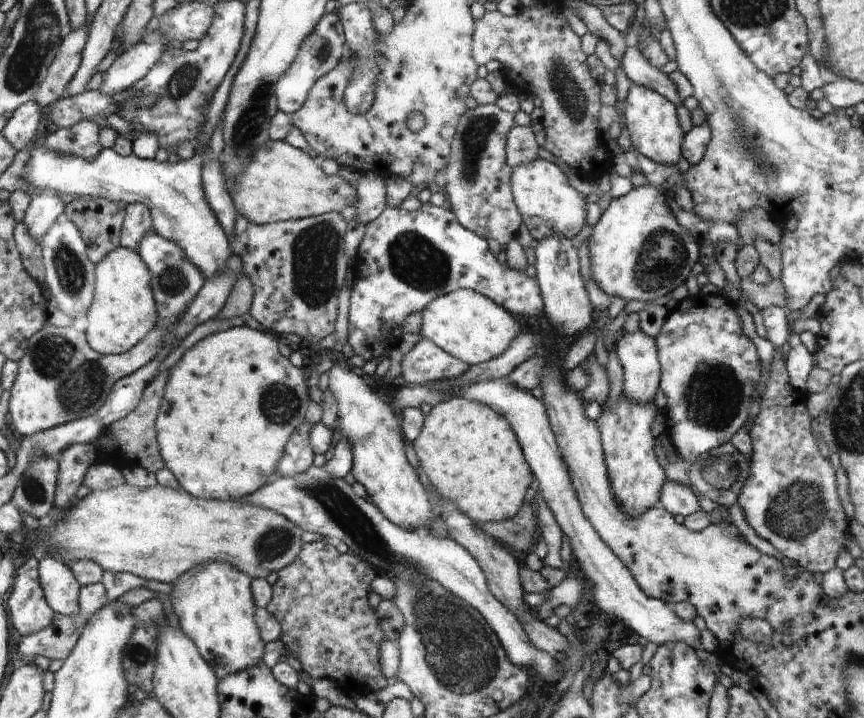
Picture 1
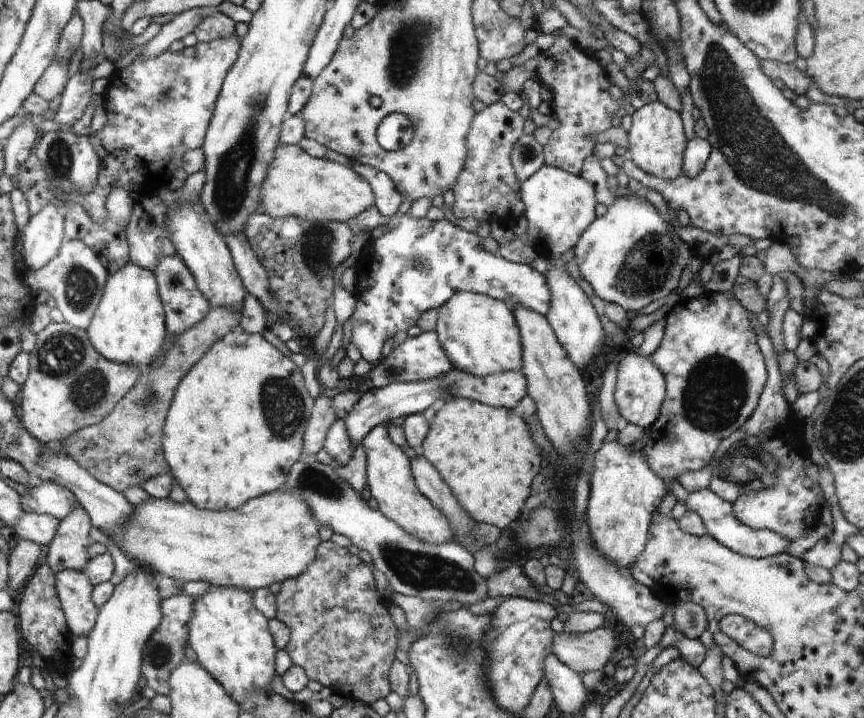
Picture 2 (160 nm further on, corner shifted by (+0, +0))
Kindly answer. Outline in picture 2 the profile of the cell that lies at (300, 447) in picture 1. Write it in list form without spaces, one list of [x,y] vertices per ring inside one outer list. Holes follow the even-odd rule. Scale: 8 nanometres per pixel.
[[[322,393],[316,398],[317,404],[305,432],[305,447],[310,453],[317,454],[322,450],[330,427],[338,419],[337,412],[331,403],[331,397]]]

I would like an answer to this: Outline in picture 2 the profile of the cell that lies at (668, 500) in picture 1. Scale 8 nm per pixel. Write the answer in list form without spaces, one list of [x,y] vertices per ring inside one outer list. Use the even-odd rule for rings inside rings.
[[[709,488],[695,493],[690,493],[686,502],[686,508],[690,512],[697,512],[698,516],[704,521],[707,533],[714,537],[720,544],[726,545],[729,549],[733,549],[747,557],[771,557],[777,554],[786,553],[791,540],[784,535],[769,531],[768,529],[750,529],[734,516],[733,503],[722,500],[716,496]]]

